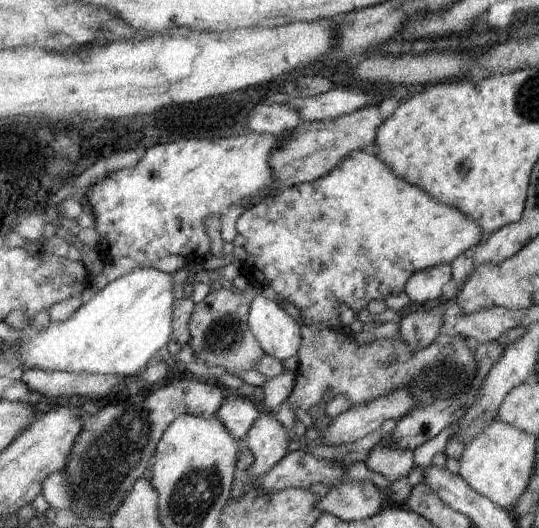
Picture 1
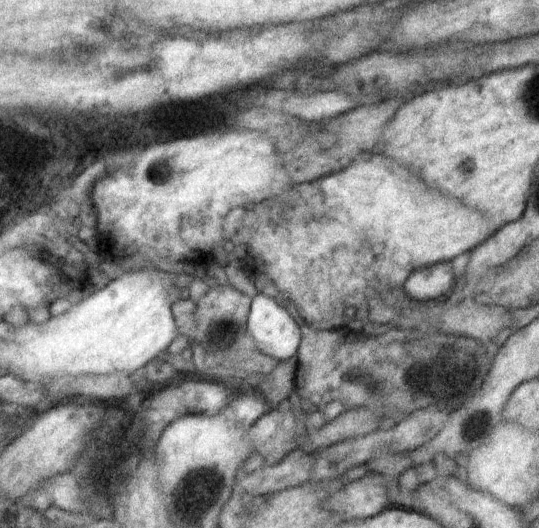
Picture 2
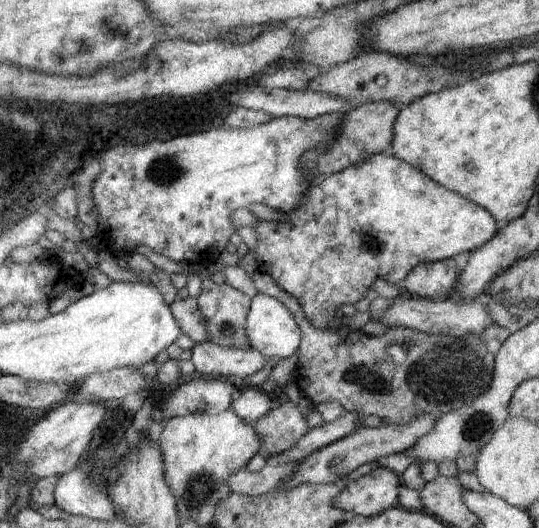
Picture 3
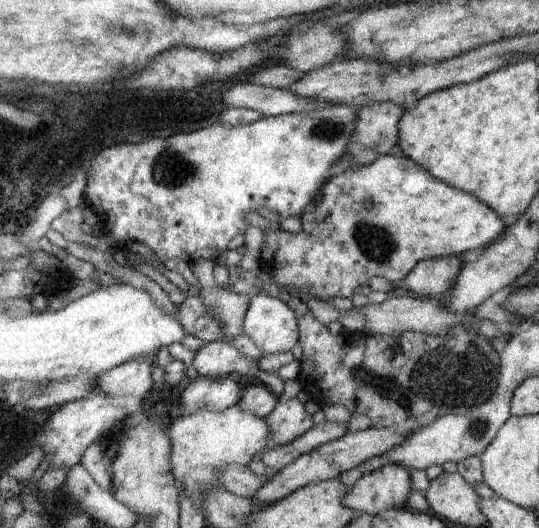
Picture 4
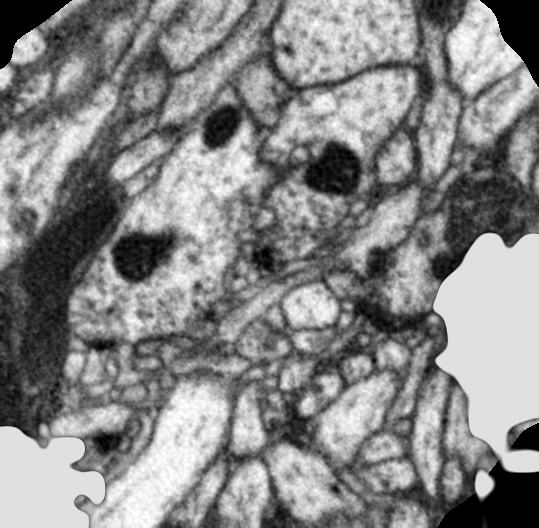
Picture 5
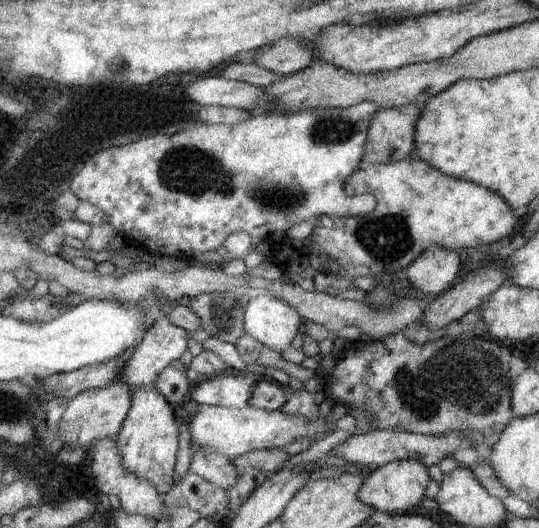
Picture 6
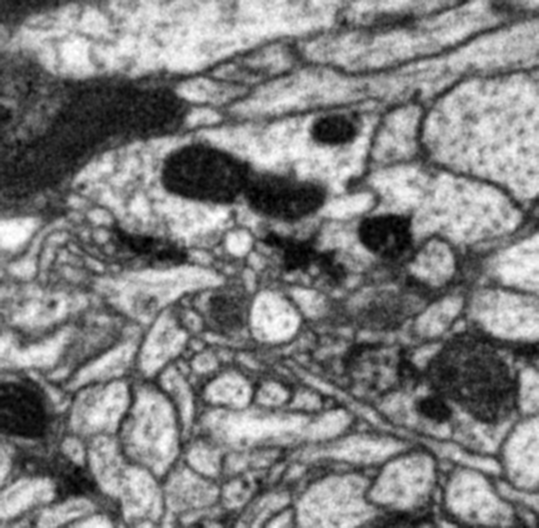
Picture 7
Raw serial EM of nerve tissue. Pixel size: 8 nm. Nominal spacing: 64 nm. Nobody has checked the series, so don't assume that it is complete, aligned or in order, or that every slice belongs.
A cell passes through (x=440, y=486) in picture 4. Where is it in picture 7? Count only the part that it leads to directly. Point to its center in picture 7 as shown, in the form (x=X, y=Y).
(x=471, y=498)

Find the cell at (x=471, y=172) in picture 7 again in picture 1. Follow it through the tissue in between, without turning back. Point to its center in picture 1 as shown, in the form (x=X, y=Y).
(x=473, y=143)

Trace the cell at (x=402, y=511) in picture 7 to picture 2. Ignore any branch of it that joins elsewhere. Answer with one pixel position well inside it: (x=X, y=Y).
(x=366, y=497)

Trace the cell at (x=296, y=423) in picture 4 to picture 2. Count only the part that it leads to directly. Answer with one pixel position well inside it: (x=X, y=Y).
(x=275, y=435)

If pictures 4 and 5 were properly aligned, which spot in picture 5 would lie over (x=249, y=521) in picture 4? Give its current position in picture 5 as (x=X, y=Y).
(x=430, y=466)

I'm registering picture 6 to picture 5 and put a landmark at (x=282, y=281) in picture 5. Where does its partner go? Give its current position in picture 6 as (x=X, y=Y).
(x=267, y=285)

